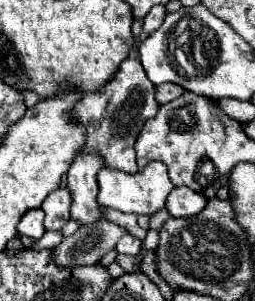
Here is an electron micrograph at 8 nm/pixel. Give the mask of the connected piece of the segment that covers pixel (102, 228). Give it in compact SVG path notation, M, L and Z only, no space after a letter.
M97 221L91 225L83 225L73 235L63 239L51 253L51 259L57 267L77 267L77 265L93 265L105 253L113 249L113 245L127 231L111 221Z

